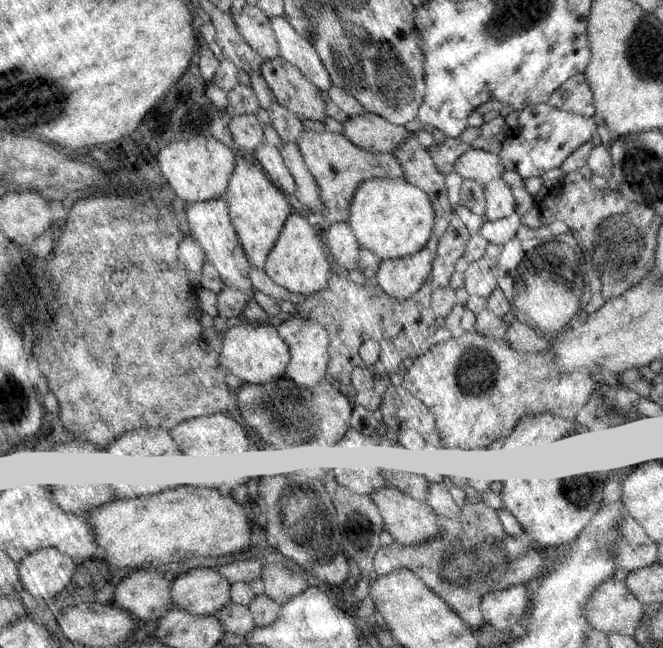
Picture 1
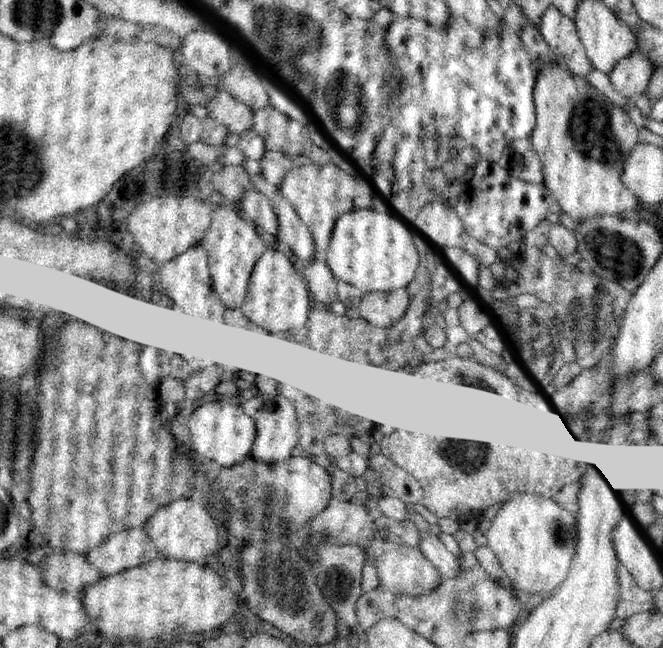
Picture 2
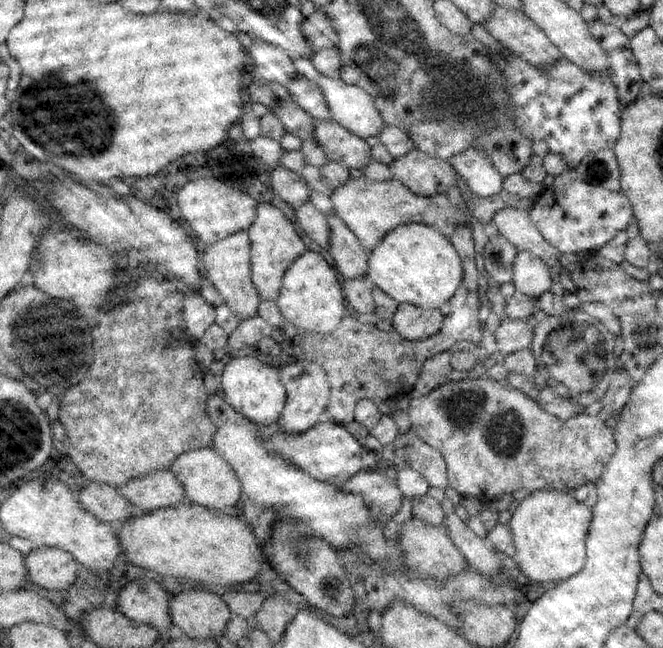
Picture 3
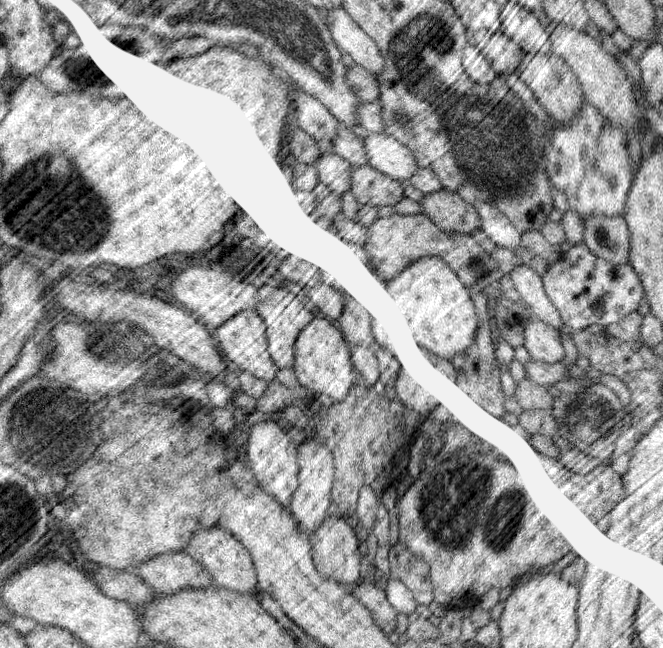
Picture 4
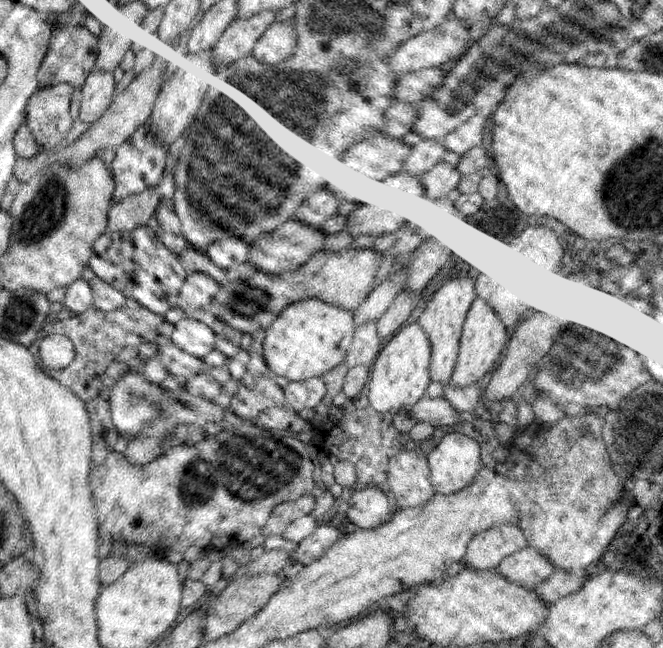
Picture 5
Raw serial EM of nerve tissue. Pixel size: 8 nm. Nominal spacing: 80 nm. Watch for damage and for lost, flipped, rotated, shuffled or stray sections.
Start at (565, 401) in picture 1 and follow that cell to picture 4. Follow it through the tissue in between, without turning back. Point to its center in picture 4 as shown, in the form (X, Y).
(483, 531)

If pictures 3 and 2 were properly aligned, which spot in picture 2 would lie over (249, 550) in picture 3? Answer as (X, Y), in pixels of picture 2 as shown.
(232, 594)

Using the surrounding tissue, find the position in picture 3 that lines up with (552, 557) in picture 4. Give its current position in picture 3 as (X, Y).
(559, 480)

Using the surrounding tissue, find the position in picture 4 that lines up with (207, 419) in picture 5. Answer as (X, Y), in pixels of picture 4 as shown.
(534, 428)

